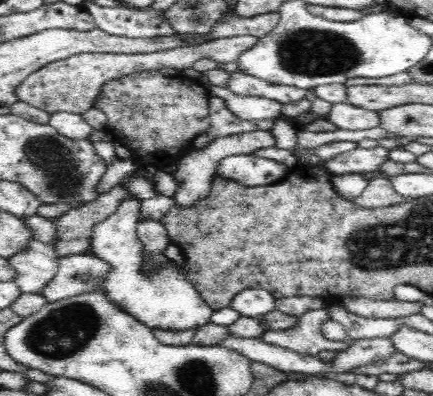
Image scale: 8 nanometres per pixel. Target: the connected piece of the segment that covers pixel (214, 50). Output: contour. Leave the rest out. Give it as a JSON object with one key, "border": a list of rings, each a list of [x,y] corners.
{"border":[[[238,35],[236,37],[222,37],[212,39],[188,47],[174,47],[166,51],[154,53],[78,53],[66,59],[47,63],[39,71],[32,73],[16,89],[19,101],[46,111],[48,114],[58,111],[82,114],[94,108],[96,99],[102,93],[102,87],[108,81],[115,81],[138,73],[138,71],[158,71],[161,67],[175,68],[179,74],[188,75],[196,60],[212,58],[218,63],[234,63],[237,57],[258,43],[259,38],[253,35]]]}

